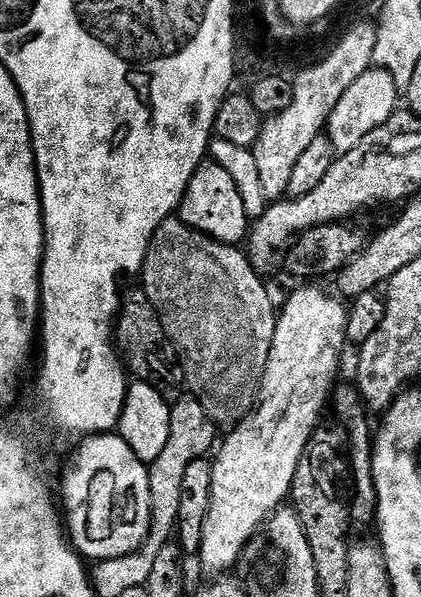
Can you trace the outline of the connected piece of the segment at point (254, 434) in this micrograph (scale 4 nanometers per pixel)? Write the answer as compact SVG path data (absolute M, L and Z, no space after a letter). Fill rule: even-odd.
M302 285L299 291L294 291L290 295L290 300L286 304L281 304L280 314L278 317L278 324L276 325L276 333L274 334L274 340L272 341L272 353L268 357L268 369L266 370L266 376L262 382L262 393L258 396L258 406L251 411L250 416L243 419L241 423L237 424L233 428L234 431L226 440L221 440L220 446L217 448L216 456L213 460L214 473L212 475L212 501L210 502L210 508L208 509L208 521L204 521L204 537L202 538L202 550L200 552L200 560L202 559L202 567L210 574L210 577L222 577L230 571L239 566L242 551L247 547L262 530L263 525L266 524L266 520L278 510L279 507L283 506L291 498L294 490L294 478L296 477L296 469L300 465L302 460L302 454L306 452L306 446L314 432L318 430L320 426L320 420L318 418L322 415L322 410L327 410L328 400L332 395L332 388L335 386L336 380L339 378L338 366L342 363L342 350L348 347L348 340L346 338L346 326L348 325L348 307L341 298L329 295L322 287L306 287L310 285Z

